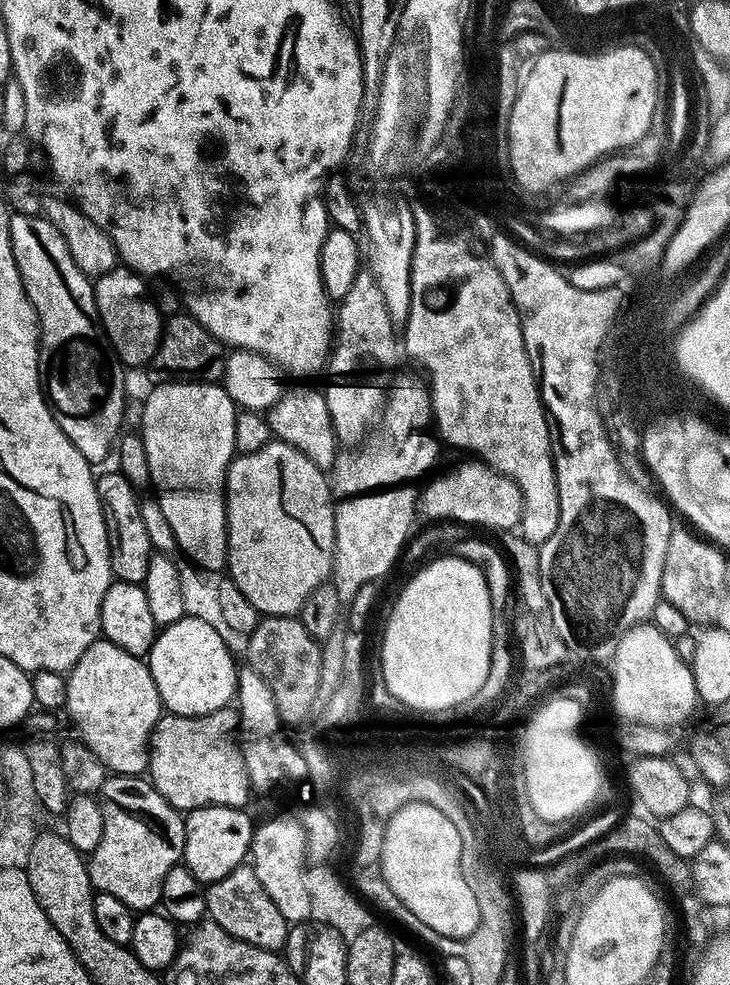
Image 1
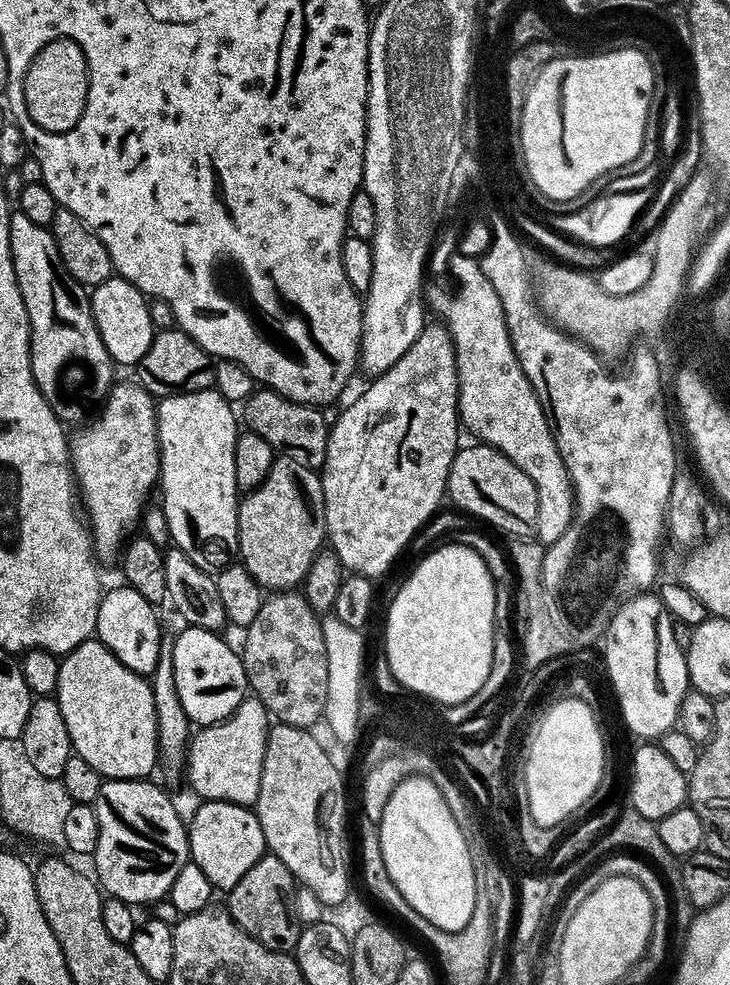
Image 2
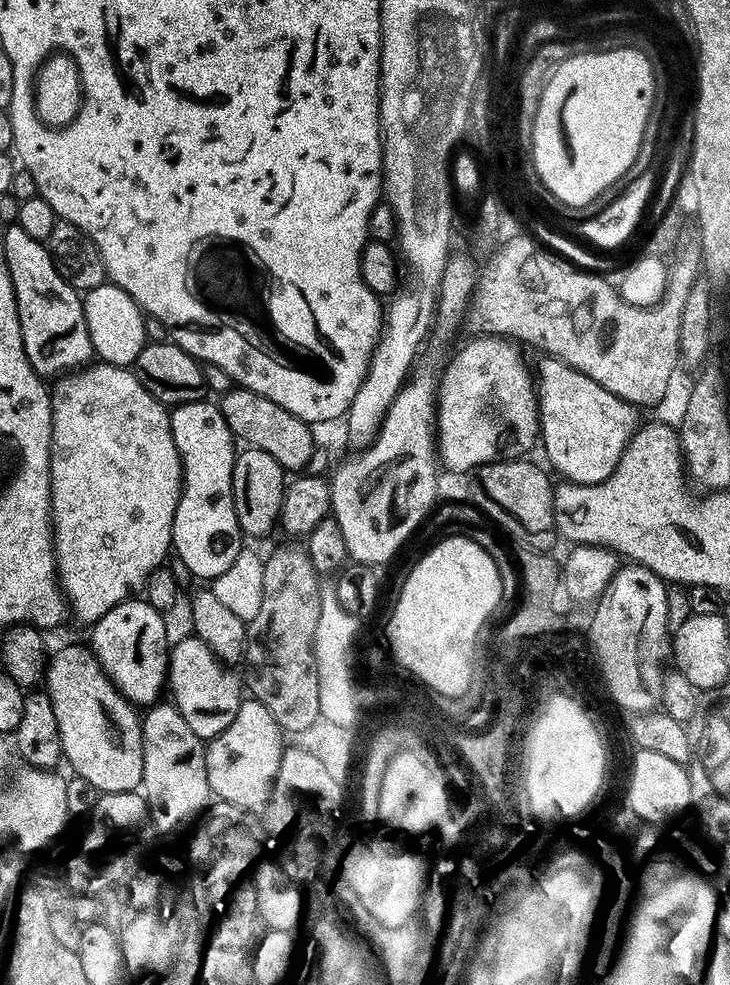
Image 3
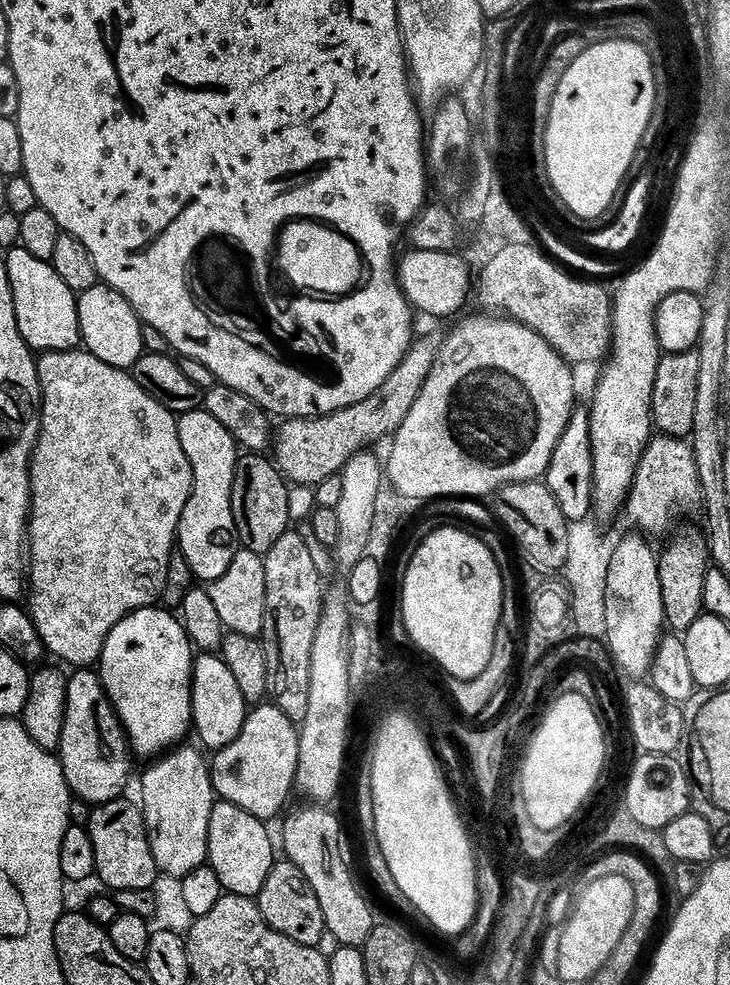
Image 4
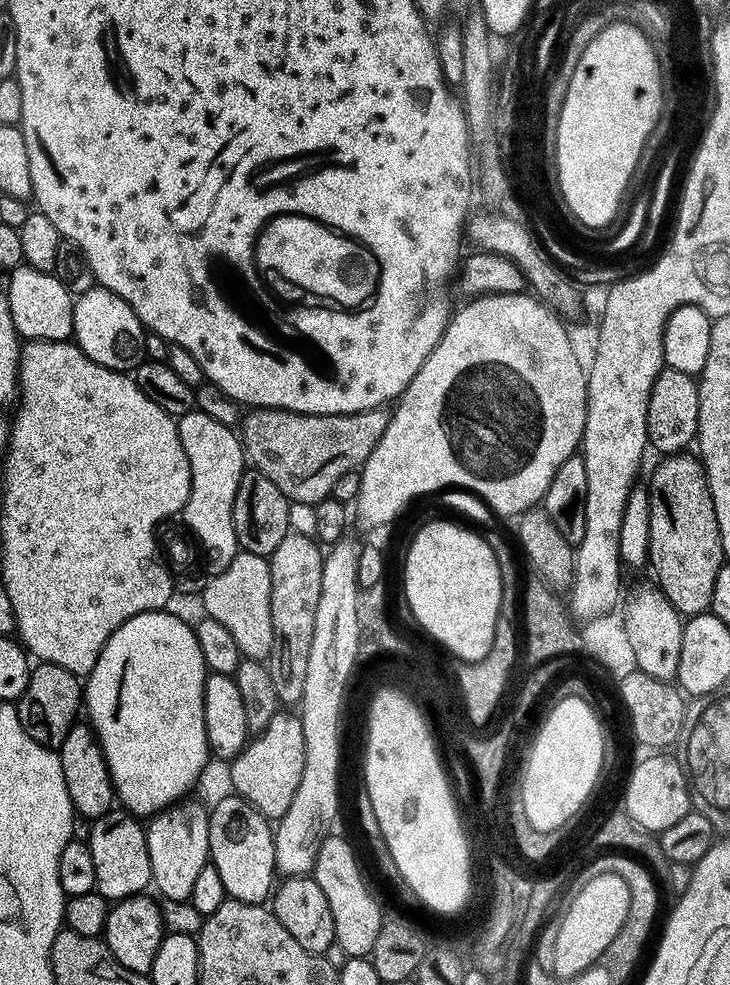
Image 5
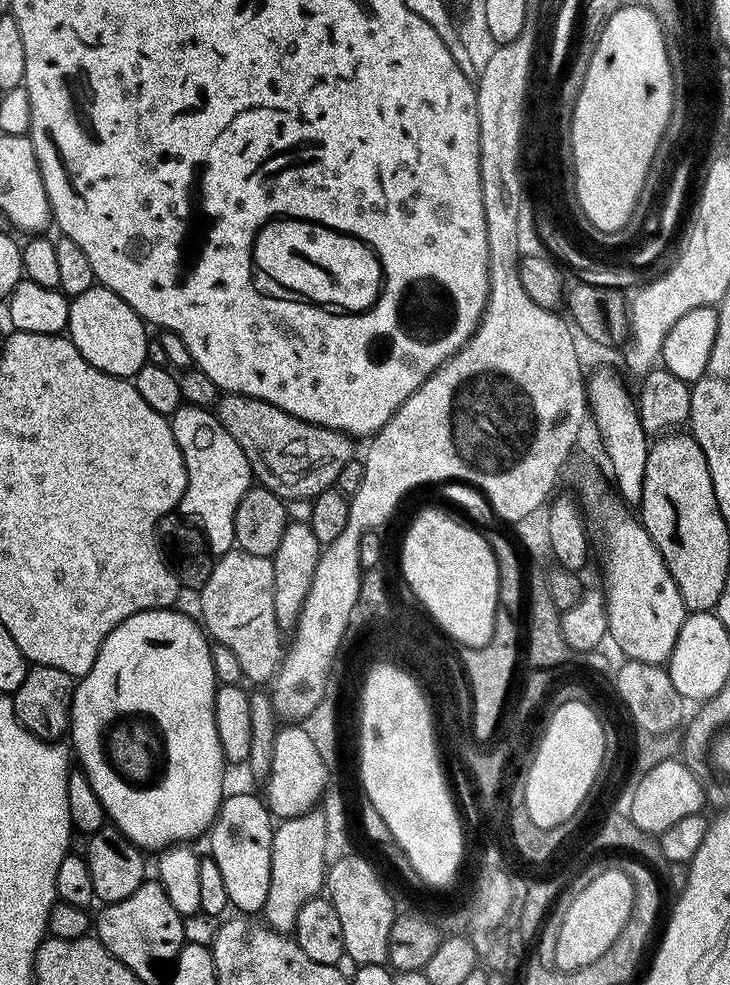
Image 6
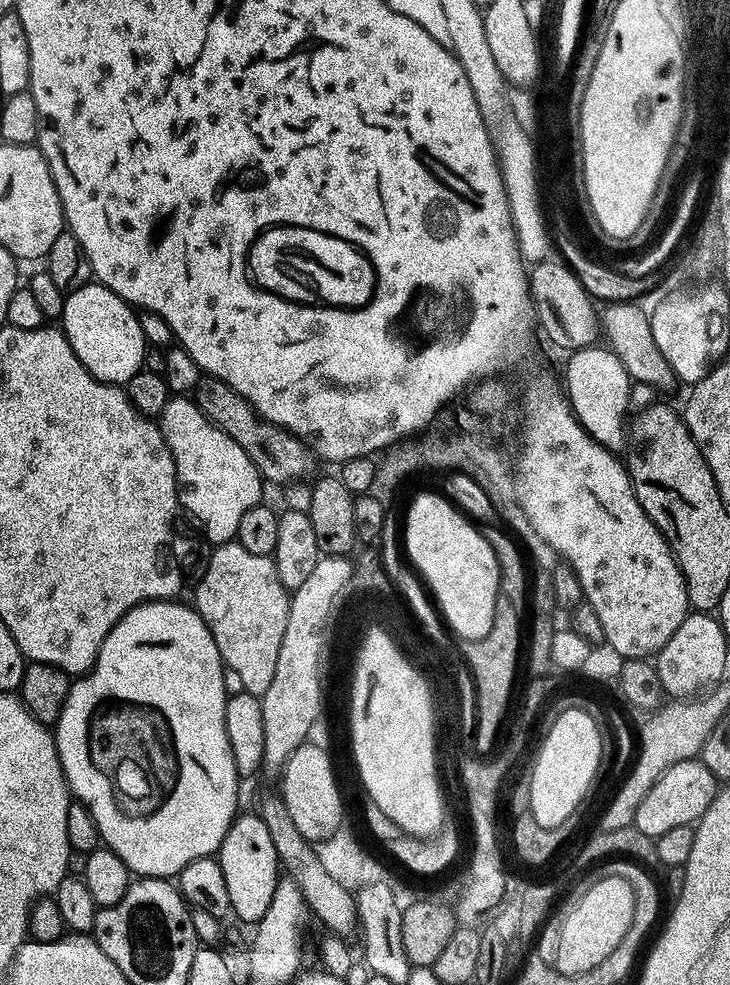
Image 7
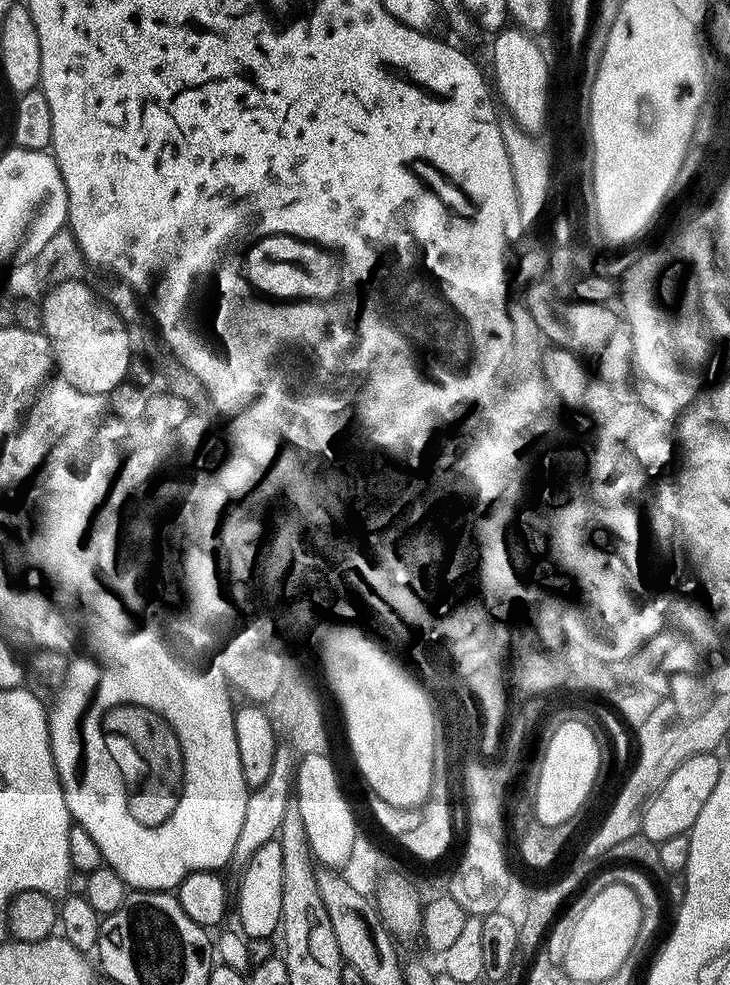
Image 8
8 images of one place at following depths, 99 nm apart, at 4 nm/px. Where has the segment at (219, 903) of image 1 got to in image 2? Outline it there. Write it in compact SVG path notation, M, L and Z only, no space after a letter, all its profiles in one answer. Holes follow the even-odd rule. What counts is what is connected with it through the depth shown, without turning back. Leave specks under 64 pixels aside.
M265 854L227 893L226 909L233 922L259 944L275 952L291 953L300 937L300 928L294 919L294 904L290 899L294 892L292 882L294 884L292 869L276 856Z

